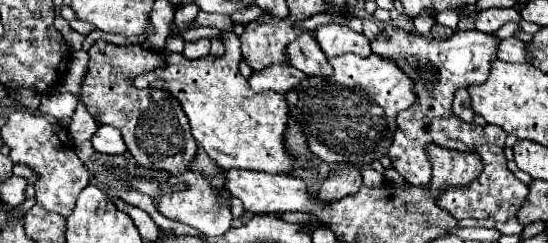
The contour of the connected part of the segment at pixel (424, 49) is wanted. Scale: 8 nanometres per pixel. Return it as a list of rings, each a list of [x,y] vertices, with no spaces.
[[[386,27],[376,39],[370,41],[372,53],[382,59],[394,61],[412,79],[416,93],[416,101],[396,117],[398,129],[390,147],[392,167],[410,185],[426,187],[432,181],[432,163],[424,155],[424,149],[430,143],[446,149],[478,153],[482,157],[484,169],[470,185],[452,189],[448,187],[446,193],[440,193],[436,197],[438,207],[448,211],[458,221],[466,217],[508,221],[518,213],[518,209],[522,207],[522,199],[526,199],[528,193],[528,187],[506,167],[506,157],[502,151],[506,133],[502,133],[502,129],[498,129],[496,125],[480,127],[476,123],[464,123],[452,111],[452,99],[456,89],[480,85],[486,81],[490,73],[490,63],[494,61],[494,45],[498,45],[498,39],[476,29],[456,31],[452,37],[438,41],[430,35],[414,35],[398,27]]]

